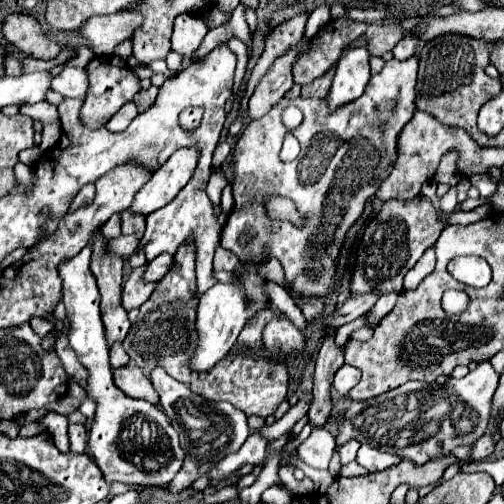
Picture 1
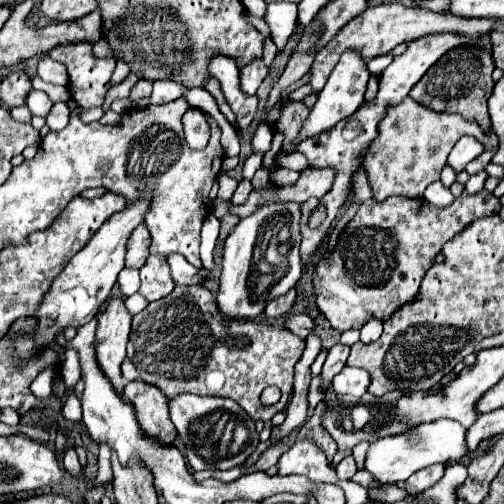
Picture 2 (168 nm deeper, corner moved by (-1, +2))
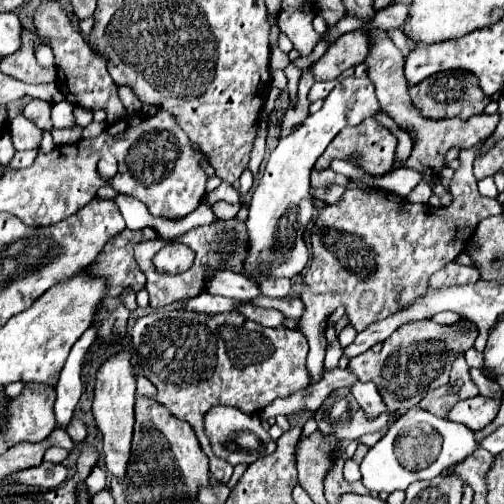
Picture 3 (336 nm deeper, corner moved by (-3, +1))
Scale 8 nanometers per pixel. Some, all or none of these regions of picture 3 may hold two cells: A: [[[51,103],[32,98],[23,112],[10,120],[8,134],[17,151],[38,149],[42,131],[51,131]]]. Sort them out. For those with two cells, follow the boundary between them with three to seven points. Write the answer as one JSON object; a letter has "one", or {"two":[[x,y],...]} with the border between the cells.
{"A":{"two":[[22,113],[31,121],[41,131]]}}

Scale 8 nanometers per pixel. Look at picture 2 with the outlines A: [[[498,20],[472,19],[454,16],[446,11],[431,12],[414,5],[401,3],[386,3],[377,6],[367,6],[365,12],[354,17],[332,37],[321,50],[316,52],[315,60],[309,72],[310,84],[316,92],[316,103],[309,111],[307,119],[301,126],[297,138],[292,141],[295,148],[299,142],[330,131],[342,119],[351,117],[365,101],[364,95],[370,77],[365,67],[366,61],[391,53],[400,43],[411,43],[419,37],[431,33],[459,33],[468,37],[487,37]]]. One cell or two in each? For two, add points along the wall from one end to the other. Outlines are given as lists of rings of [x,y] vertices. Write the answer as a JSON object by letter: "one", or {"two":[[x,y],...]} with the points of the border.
{"A":{"two":[[366,60],[351,50],[345,52],[328,75],[326,83],[316,92]]}}

